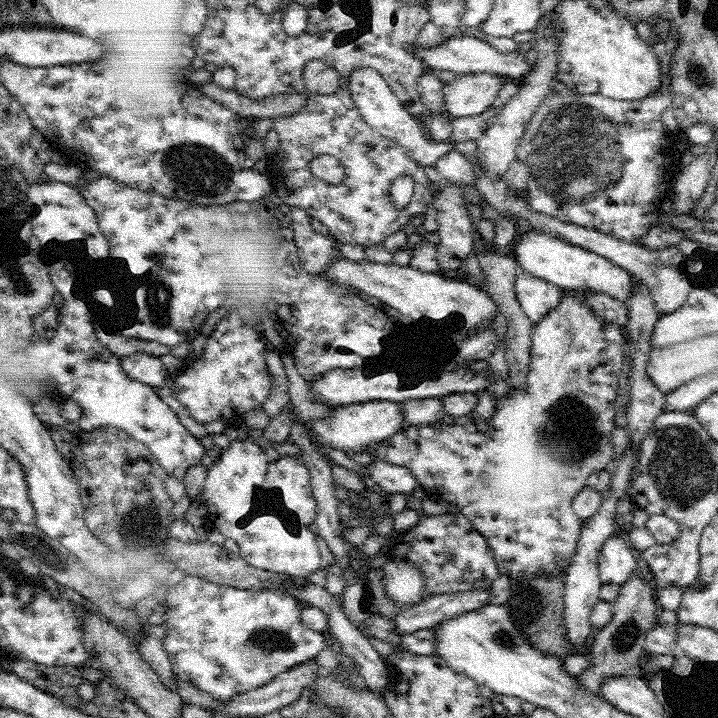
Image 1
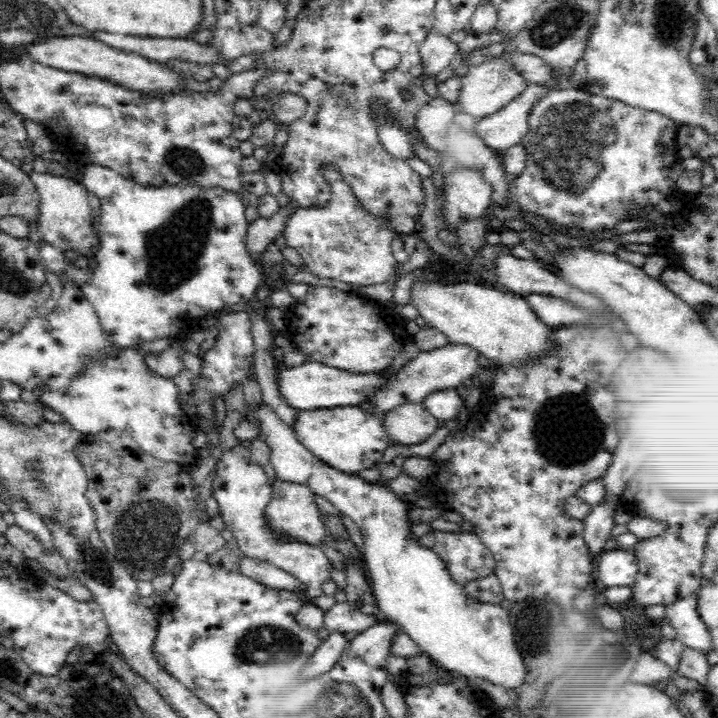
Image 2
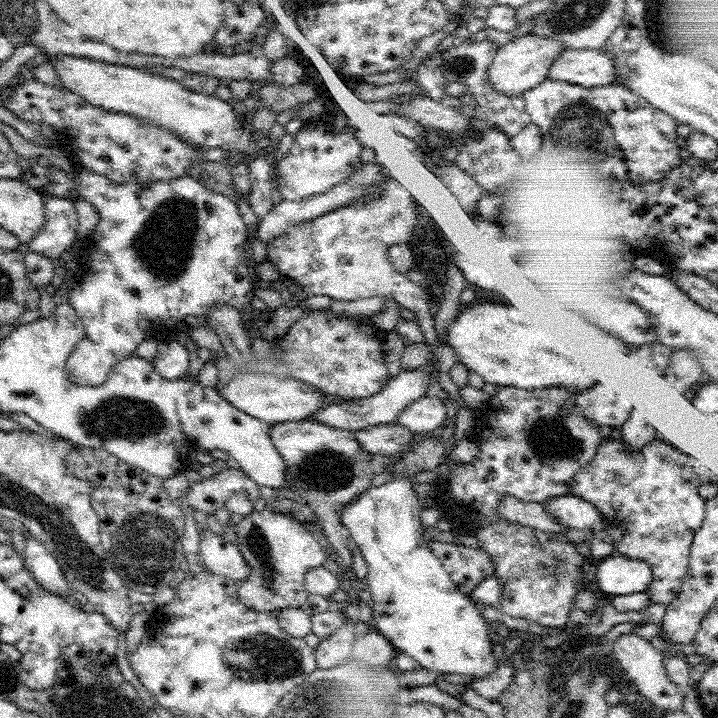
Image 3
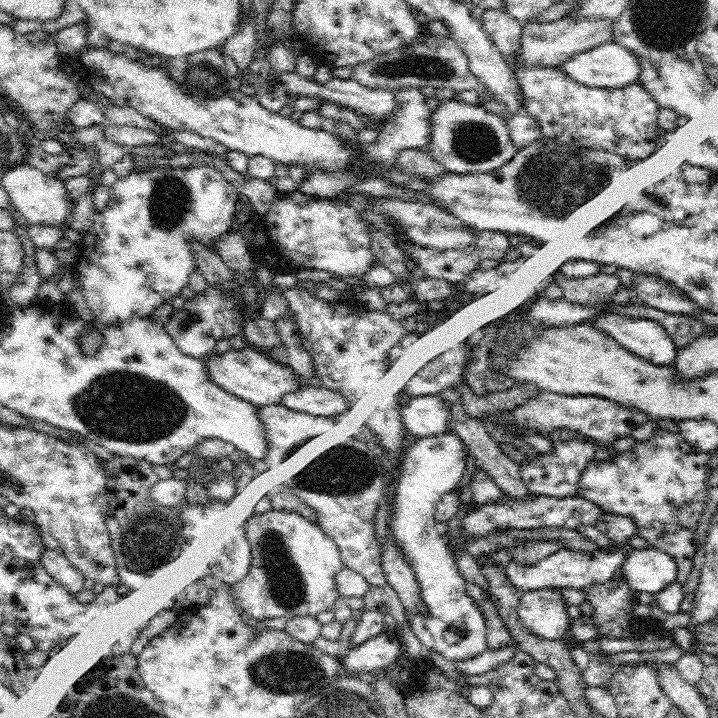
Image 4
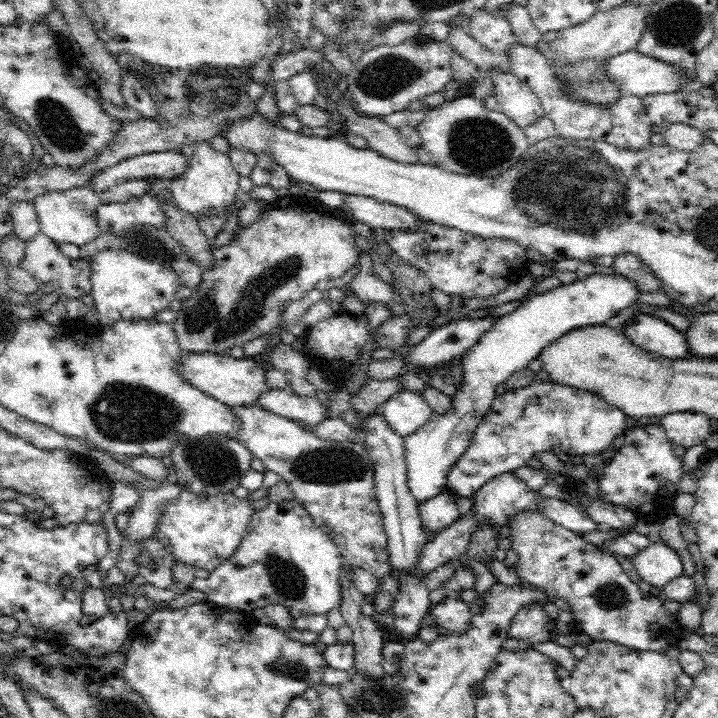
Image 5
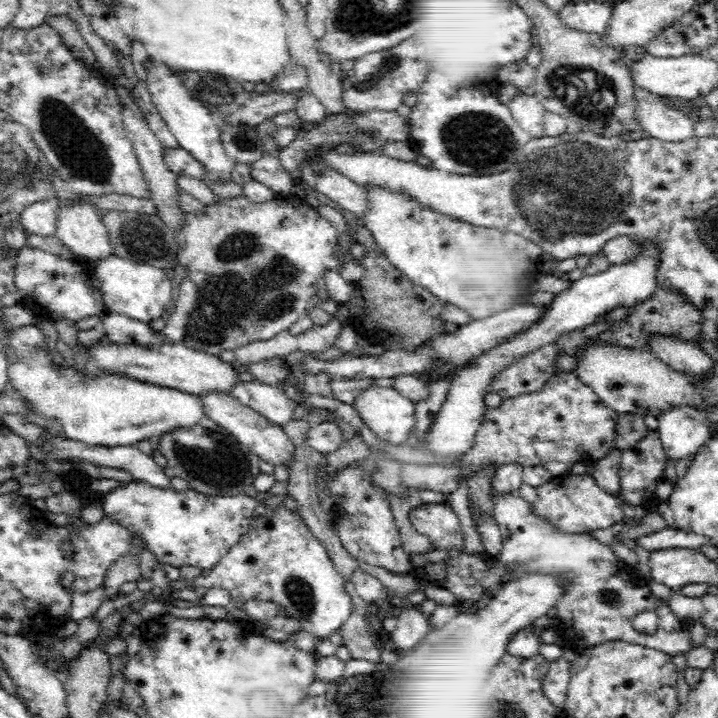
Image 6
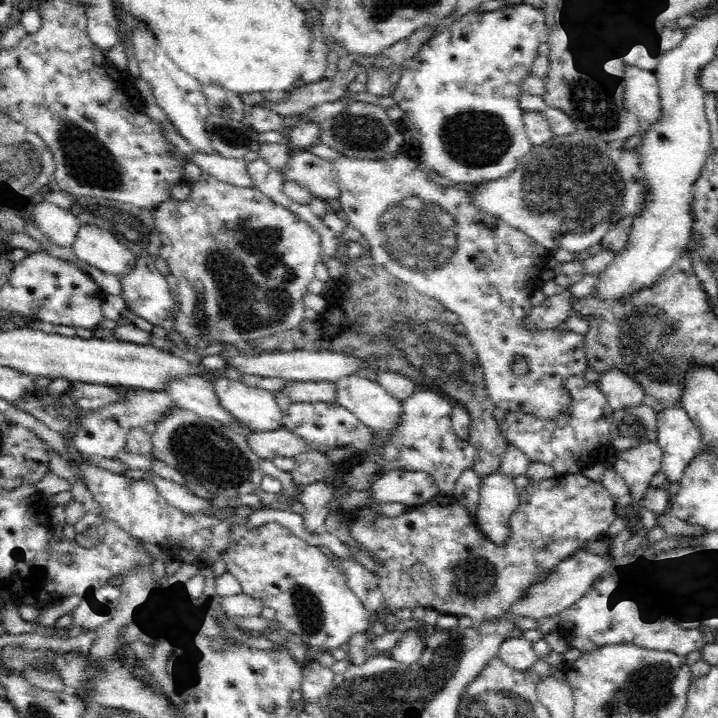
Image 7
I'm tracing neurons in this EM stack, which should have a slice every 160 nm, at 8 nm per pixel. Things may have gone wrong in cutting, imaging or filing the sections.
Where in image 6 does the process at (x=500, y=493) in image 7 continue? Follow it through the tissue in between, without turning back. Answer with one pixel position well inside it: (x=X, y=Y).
(x=598, y=606)

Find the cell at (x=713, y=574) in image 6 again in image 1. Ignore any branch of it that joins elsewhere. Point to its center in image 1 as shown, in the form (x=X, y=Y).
(x=617, y=561)

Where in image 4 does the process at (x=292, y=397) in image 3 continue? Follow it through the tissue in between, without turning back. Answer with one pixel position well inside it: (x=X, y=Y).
(x=248, y=374)

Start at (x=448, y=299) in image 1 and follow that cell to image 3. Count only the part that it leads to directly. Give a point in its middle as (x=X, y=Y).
(x=508, y=346)

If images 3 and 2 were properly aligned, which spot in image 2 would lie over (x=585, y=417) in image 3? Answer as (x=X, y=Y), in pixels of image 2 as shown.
(x=596, y=405)

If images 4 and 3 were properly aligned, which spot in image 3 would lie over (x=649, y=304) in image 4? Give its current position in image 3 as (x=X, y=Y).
(x=651, y=287)

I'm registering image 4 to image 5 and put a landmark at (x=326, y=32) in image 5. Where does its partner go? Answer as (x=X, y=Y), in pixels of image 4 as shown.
(x=319, y=24)

